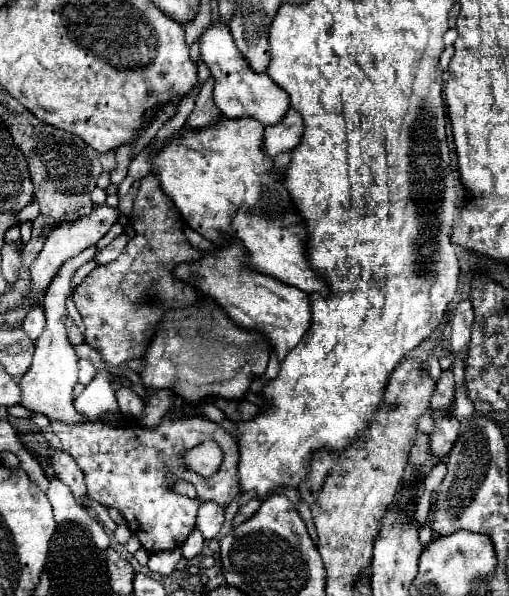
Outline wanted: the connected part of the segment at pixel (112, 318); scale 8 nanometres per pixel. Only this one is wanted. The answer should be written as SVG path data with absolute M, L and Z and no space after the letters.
M153 175L141 179L131 217L135 235L123 253L115 261L91 271L73 291L73 301L85 323L85 341L103 353L109 367L143 359L161 317L171 309L193 305L199 297L195 287L173 277L171 267L183 261L195 261L201 251L193 249L185 239L179 211L161 191Z

